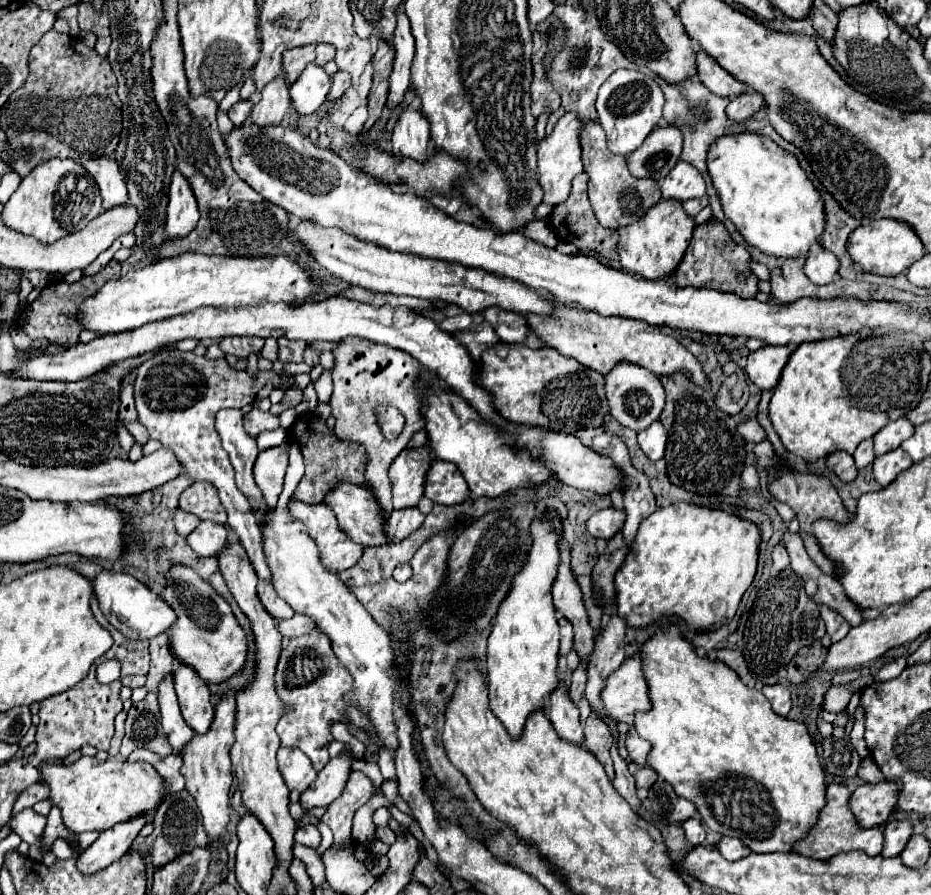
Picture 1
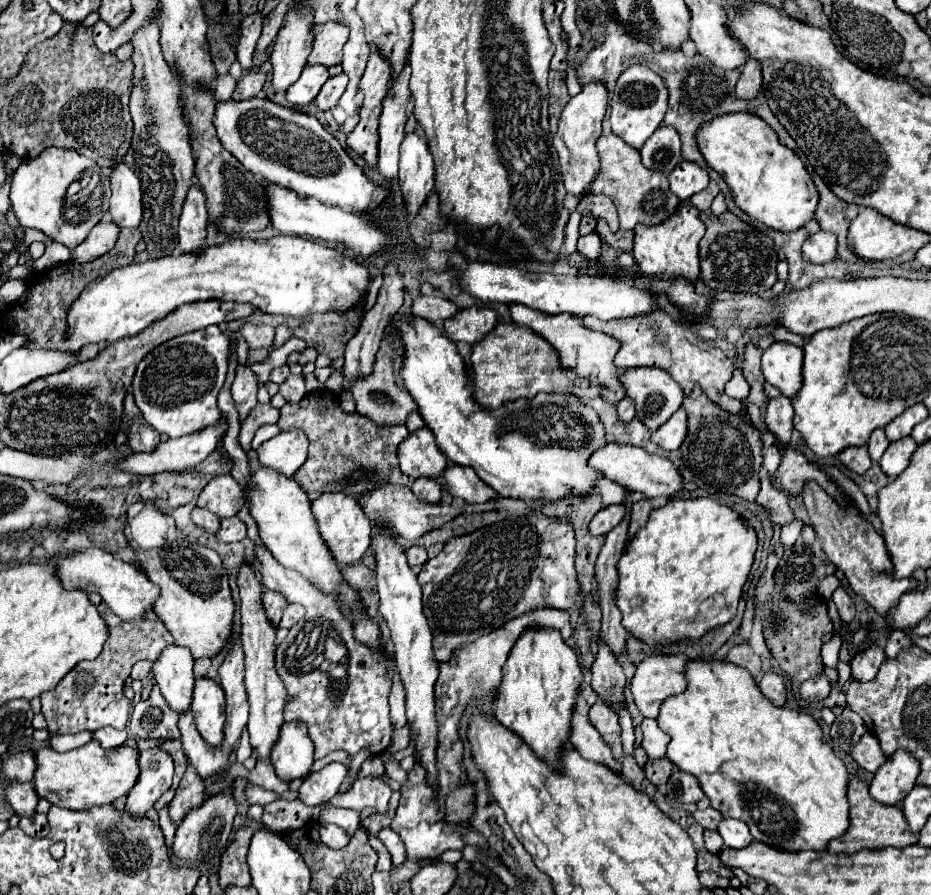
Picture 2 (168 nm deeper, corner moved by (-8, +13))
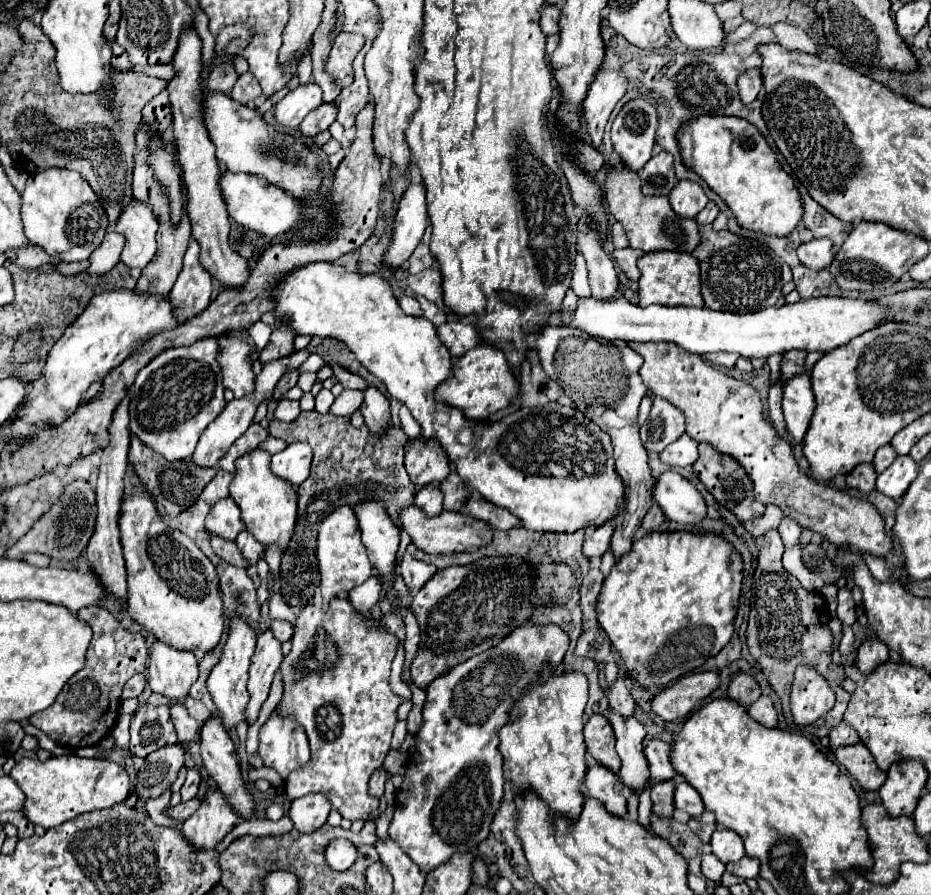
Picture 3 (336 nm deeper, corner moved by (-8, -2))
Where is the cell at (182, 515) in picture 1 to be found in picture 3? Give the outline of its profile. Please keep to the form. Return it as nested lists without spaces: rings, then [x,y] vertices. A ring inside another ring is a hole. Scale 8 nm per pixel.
[[[210,535],[210,545],[212,545],[214,553],[216,553],[220,559],[224,559],[224,561],[236,565],[236,567],[248,567],[248,563],[242,559],[242,555],[240,555],[240,551],[238,551],[238,547],[236,547],[234,541],[222,539],[222,537],[218,537],[218,535]]]

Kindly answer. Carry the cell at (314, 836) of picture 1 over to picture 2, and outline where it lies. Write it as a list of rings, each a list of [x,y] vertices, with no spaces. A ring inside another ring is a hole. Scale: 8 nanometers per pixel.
[[[322,824],[322,826],[320,826],[320,840],[322,840],[326,846],[330,846],[330,848],[340,850],[340,848],[344,848],[344,846],[350,842],[350,836],[348,836],[346,830],[342,830],[342,828],[336,826],[336,824]]]

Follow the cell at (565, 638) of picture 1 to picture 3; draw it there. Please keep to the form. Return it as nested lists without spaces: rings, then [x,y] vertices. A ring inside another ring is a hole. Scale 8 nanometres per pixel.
[[[524,625],[524,627],[518,627],[518,631],[512,631],[502,643],[498,643],[498,647],[492,647],[490,651],[484,651],[482,655],[476,655],[472,659],[468,659],[466,663],[460,663],[458,667],[452,667],[450,671],[446,671],[444,675],[436,677],[430,687],[426,689],[426,703],[424,703],[424,709],[422,709],[422,715],[424,715],[424,723],[422,723],[422,729],[418,731],[416,735],[416,749],[418,753],[408,757],[408,763],[406,763],[406,775],[404,775],[404,783],[396,795],[396,811],[394,811],[394,817],[392,817],[392,823],[390,823],[390,837],[394,839],[394,843],[420,867],[422,873],[430,873],[432,869],[444,865],[454,853],[468,853],[472,849],[478,847],[478,843],[482,843],[490,831],[490,823],[492,823],[492,817],[494,817],[494,811],[498,809],[500,805],[500,799],[502,799],[502,785],[504,785],[504,777],[502,777],[502,755],[498,751],[498,731],[500,727],[508,721],[508,711],[514,703],[514,699],[518,699],[518,695],[526,689],[528,683],[534,683],[542,665],[544,663],[550,663],[552,667],[558,667],[558,663],[564,659],[564,653],[568,649],[568,635],[558,627],[558,625]]]

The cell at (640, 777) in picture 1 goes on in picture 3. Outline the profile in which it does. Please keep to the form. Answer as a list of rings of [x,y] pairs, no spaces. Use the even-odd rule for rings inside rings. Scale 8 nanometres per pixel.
[[[674,781],[652,785],[652,811],[662,817],[672,817],[674,811]]]

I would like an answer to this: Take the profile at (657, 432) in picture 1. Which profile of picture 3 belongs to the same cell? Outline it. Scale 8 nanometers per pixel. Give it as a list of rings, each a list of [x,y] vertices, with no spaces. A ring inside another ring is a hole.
[[[684,433],[660,453],[660,459],[670,467],[688,467],[698,459],[698,443]]]

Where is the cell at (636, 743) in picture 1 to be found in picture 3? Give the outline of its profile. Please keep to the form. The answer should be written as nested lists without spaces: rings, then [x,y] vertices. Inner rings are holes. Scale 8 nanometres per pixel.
[[[652,739],[646,749],[644,755],[648,759],[648,769],[650,769],[650,779],[654,783],[658,781],[668,781],[676,775],[676,771],[670,765],[670,753],[668,753],[670,745],[660,741],[660,739]]]

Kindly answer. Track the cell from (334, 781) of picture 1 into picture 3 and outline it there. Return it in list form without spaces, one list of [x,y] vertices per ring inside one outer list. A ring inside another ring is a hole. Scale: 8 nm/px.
[[[310,793],[306,797],[292,801],[288,817],[294,823],[294,829],[298,829],[302,833],[310,833],[326,823],[330,811],[332,811],[332,805],[326,795]]]

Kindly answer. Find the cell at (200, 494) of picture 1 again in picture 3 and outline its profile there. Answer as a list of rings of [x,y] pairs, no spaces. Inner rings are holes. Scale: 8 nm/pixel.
[[[232,497],[220,499],[206,517],[206,529],[214,535],[222,535],[224,539],[234,541],[240,531],[244,531],[244,523],[240,519],[240,507]]]

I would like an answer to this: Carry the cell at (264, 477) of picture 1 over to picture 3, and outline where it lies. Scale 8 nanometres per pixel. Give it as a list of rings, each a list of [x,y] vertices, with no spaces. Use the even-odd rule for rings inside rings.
[[[292,443],[272,457],[272,473],[298,487],[310,475],[312,451],[308,443]]]

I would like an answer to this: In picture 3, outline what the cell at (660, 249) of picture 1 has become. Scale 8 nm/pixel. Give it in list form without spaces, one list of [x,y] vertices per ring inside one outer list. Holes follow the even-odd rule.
[[[652,251],[644,253],[638,259],[640,279],[638,279],[638,297],[640,307],[646,305],[684,305],[684,307],[702,307],[700,295],[700,271],[698,259],[692,253],[676,253],[676,251]]]

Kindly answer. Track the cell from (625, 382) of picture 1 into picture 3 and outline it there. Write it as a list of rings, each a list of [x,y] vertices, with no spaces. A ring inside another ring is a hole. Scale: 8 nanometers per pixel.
[[[652,397],[652,409],[648,421],[640,427],[642,445],[648,451],[660,453],[666,445],[670,445],[678,435],[684,433],[684,415],[672,403],[662,397]]]

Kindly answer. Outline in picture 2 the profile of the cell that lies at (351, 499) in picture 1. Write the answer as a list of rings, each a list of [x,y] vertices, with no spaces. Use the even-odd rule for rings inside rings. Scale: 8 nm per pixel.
[[[384,484],[384,486],[378,486],[376,490],[364,494],[360,498],[360,504],[362,504],[362,510],[364,514],[378,522],[378,520],[390,520],[392,524],[392,530],[406,538],[406,540],[418,540],[420,536],[424,536],[426,532],[432,532],[434,528],[440,528],[442,524],[454,520],[454,516],[460,516],[464,510],[462,508],[454,508],[450,504],[428,504],[424,500],[420,500],[418,496],[414,496],[414,492],[408,488],[408,486],[396,486],[396,484]]]

